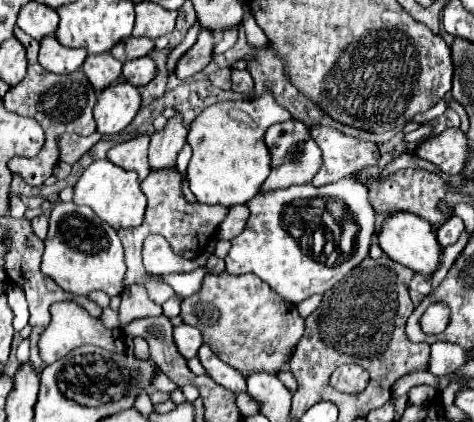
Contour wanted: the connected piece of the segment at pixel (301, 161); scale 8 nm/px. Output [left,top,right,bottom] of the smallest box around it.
[262,119,322,191]

